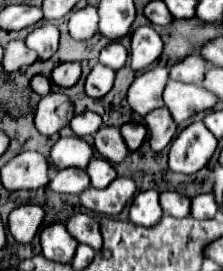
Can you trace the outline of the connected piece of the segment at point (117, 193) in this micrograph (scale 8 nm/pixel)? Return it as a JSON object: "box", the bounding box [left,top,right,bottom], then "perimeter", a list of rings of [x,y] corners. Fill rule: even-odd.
{"box":[79,177,135,215],"perimeter":[[[117,177],[115,183],[111,183],[105,189],[95,189],[95,187],[87,187],[79,199],[81,203],[101,215],[117,215],[123,211],[123,207],[127,205],[127,201],[133,197],[135,193],[135,183],[133,179],[125,179],[125,177]]]}

